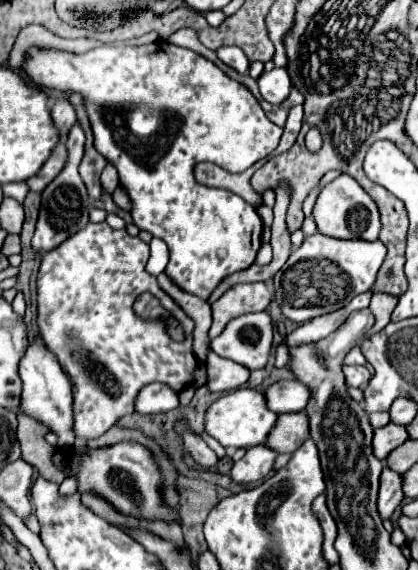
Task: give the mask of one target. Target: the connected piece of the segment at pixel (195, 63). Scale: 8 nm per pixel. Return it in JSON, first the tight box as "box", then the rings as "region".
{"box":[22,39,282,299],"region":[[[162,39],[152,43],[152,45],[140,45],[140,47],[132,47],[132,45],[112,45],[112,47],[110,45],[102,45],[102,47],[96,47],[96,49],[88,51],[88,53],[82,53],[82,55],[66,53],[66,51],[60,51],[60,49],[30,47],[26,51],[22,69],[32,79],[32,83],[38,85],[40,89],[56,89],[56,91],[62,91],[62,93],[80,93],[84,97],[86,113],[88,113],[88,119],[90,119],[90,125],[92,125],[92,133],[94,133],[94,147],[96,147],[96,151],[100,151],[100,155],[104,155],[116,167],[118,177],[120,177],[120,185],[126,189],[126,193],[128,193],[128,197],[132,201],[130,215],[132,215],[134,225],[140,231],[148,231],[152,237],[158,237],[158,239],[162,239],[168,245],[170,263],[166,265],[164,273],[172,279],[172,283],[176,283],[186,293],[192,293],[192,295],[196,295],[200,299],[208,299],[212,295],[212,291],[222,283],[222,279],[226,279],[228,275],[232,275],[236,271],[248,269],[254,263],[256,253],[258,253],[258,249],[262,245],[262,219],[258,217],[256,209],[252,205],[248,205],[242,197],[238,197],[238,195],[234,195],[230,191],[212,189],[212,187],[196,183],[194,173],[192,173],[194,165],[202,163],[202,161],[216,163],[216,165],[220,165],[226,171],[246,171],[256,161],[264,159],[266,155],[270,155],[276,149],[276,145],[280,141],[280,135],[282,135],[282,129],[276,127],[270,119],[266,119],[258,99],[248,89],[244,89],[238,81],[234,81],[228,75],[224,75],[212,61],[204,59],[202,55],[198,55],[198,53],[194,53],[190,49],[172,45],[172,43],[162,41]]]}

